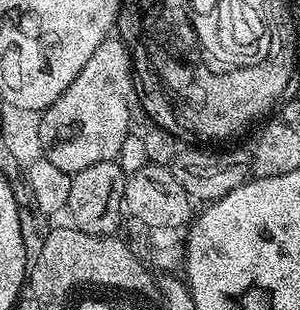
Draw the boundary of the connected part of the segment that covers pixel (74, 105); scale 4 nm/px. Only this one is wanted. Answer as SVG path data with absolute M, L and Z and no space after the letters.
M110 37L102 41L99 49L91 53L87 65L79 69L79 77L67 85L67 89L59 97L59 101L52 103L46 111L40 112L39 122L35 127L35 135L41 138L40 154L63 172L73 174L87 165L101 164L103 161L116 160L122 148L123 141L131 133L129 122L133 119L133 111L129 102L135 99L135 76L131 70L131 60L128 49L120 38Z

